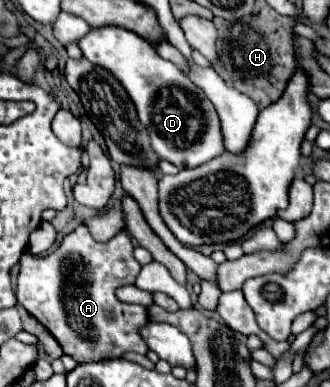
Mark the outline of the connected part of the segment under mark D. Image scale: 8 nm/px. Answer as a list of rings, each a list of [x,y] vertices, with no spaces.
[[[123,27],[91,29],[77,41],[83,55],[107,71],[115,73],[137,107],[139,121],[147,127],[151,145],[161,159],[171,161],[179,169],[199,167],[225,151],[221,125],[211,101],[183,75],[183,71],[167,59],[161,59],[149,41]]]

